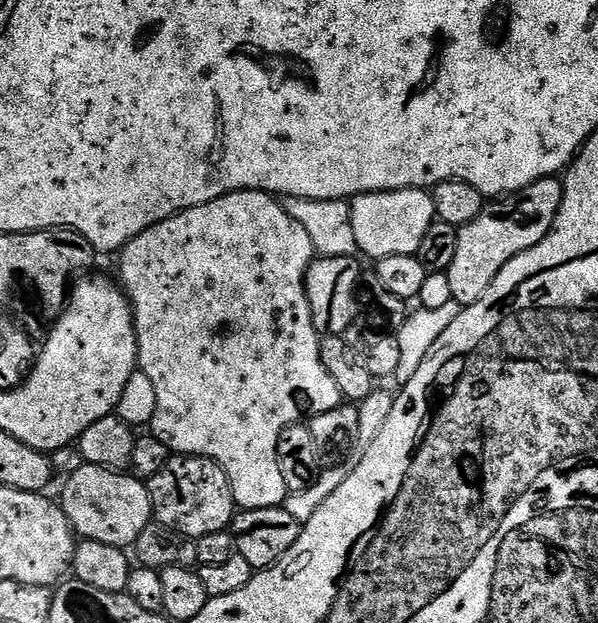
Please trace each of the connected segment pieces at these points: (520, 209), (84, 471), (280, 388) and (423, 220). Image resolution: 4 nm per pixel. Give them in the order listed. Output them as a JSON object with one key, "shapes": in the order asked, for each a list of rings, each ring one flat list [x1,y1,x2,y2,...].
{"shapes":[[[559,179,539,180,511,196,493,199,474,222,460,227,458,250,447,270,452,299,462,306,478,302,510,258,530,250,530,246,538,246,538,242,546,238,563,201,564,185]],[[84,463,65,480,68,481,64,484,62,507,77,537,127,549,135,545,138,534,142,534,142,530,153,523,148,485,131,474]],[[246,190,214,198,214,202,206,202,190,210,182,210,177,216,171,216,150,226,150,230,142,230,138,238,134,238,125,248,120,249,118,259,118,280,132,301,132,310,136,317,138,368,146,374,146,378,150,378,151,384,154,385,154,395,158,397,158,410,154,410,150,425,151,435,166,445,169,453,205,456,207,460,213,460,215,464,222,466,230,478,237,509,262,510,281,507,290,495,286,478,282,478,282,470,278,466,278,438,282,438,282,430,318,414,326,414,326,410,334,410,342,402,338,386,334,386,334,378,330,378,326,366,322,364,321,335,314,326,304,285,308,267,317,259,316,247,314,242,310,242,310,234,306,234,306,230,302,230,302,226,298,226,298,222,290,218,283,203,271,192]],[[407,188,393,192,367,192,355,197,351,201,351,206,356,247,361,253,365,252,370,258,369,261,372,262,390,258,390,254,417,255,422,246,422,238,426,238,426,230,430,230,430,226,437,221,432,197,423,188]]]}

